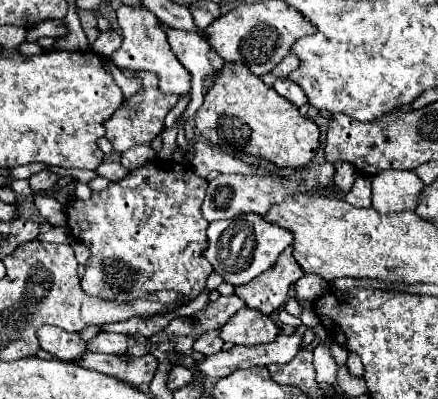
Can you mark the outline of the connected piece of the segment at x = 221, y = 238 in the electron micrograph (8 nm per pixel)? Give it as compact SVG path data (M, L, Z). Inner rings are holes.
M246 212L238 214L228 220L218 220L208 226L208 240L210 246L204 252L206 260L212 264L216 272L224 276L226 282L234 286L248 284L268 268L272 268L278 260L278 256L294 244L294 234L278 224L270 224L262 214Z

